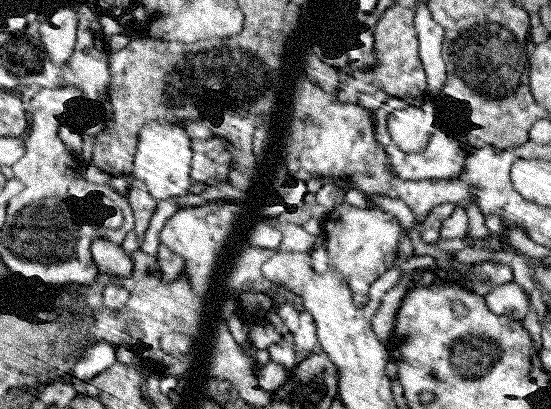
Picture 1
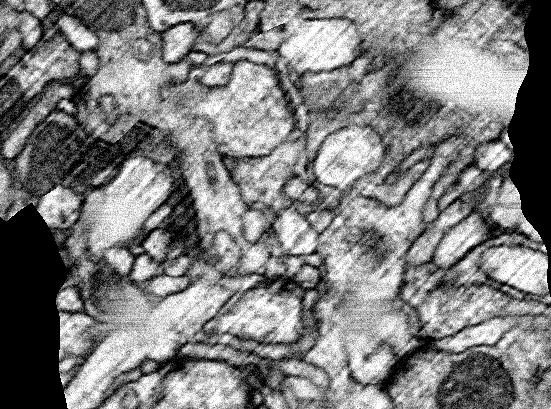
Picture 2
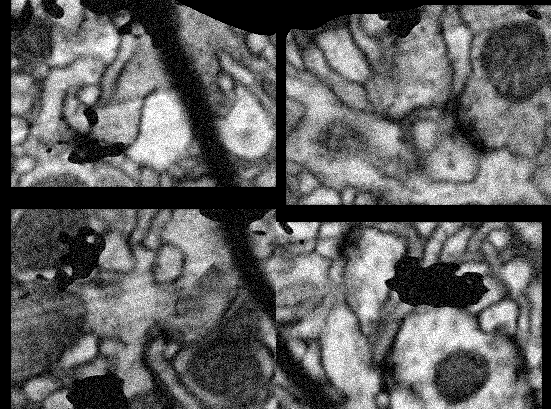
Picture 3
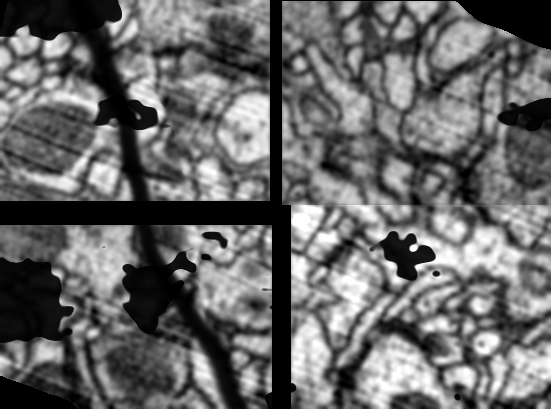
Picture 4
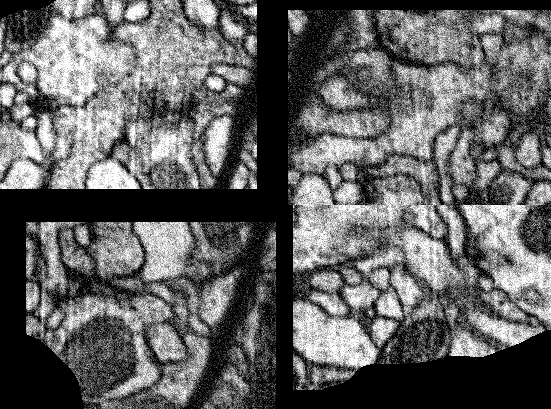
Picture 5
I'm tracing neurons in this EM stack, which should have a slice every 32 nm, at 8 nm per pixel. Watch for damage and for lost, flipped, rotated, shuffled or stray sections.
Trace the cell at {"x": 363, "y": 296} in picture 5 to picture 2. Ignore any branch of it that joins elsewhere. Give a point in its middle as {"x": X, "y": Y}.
{"x": 157, "y": 243}

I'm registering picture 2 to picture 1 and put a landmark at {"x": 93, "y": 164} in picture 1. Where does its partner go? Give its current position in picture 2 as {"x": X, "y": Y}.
{"x": 264, "y": 4}

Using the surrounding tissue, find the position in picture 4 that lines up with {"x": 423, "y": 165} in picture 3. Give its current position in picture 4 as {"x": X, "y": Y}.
{"x": 422, "y": 213}

